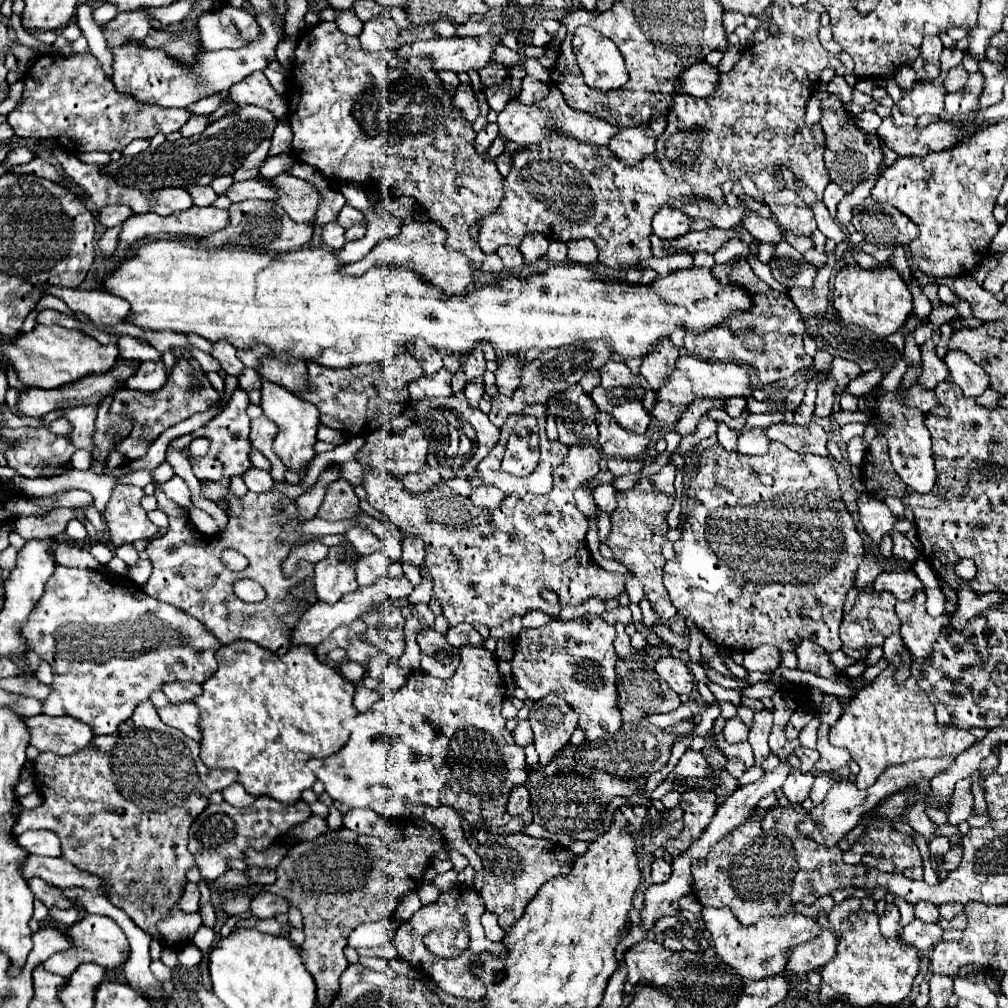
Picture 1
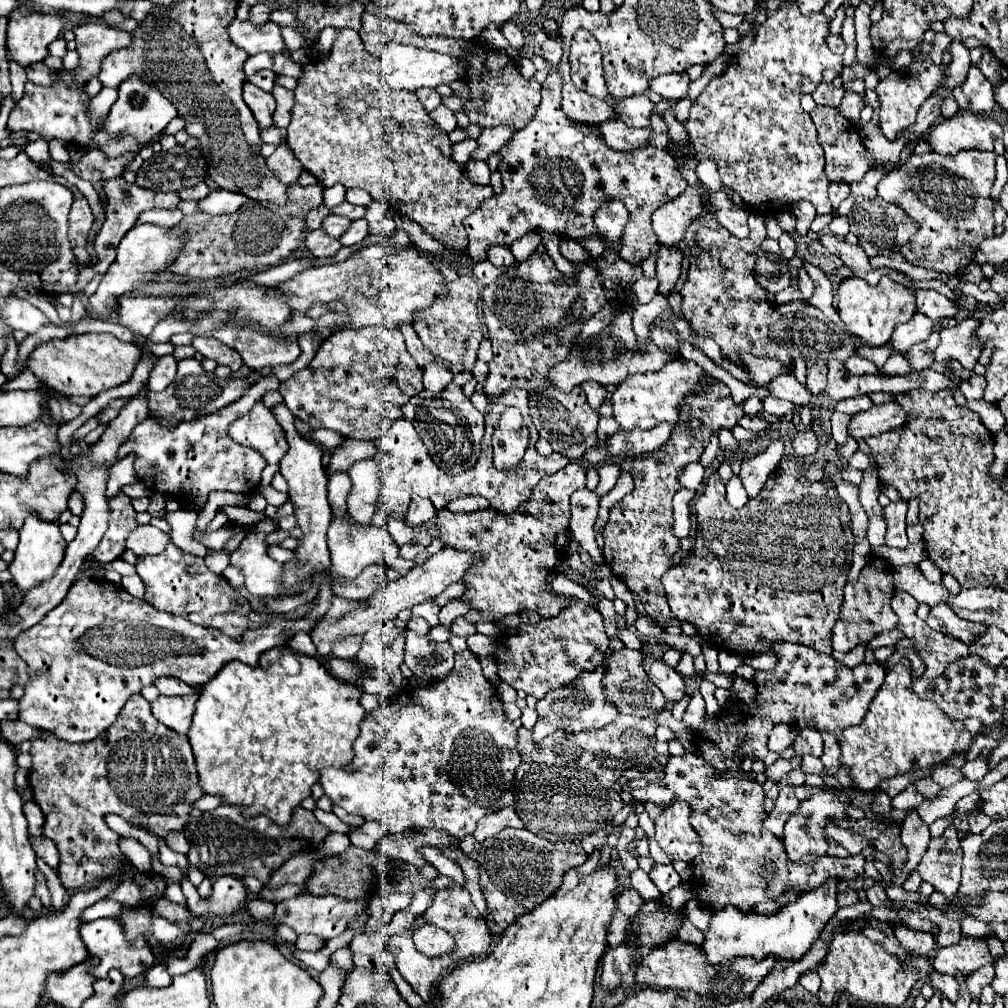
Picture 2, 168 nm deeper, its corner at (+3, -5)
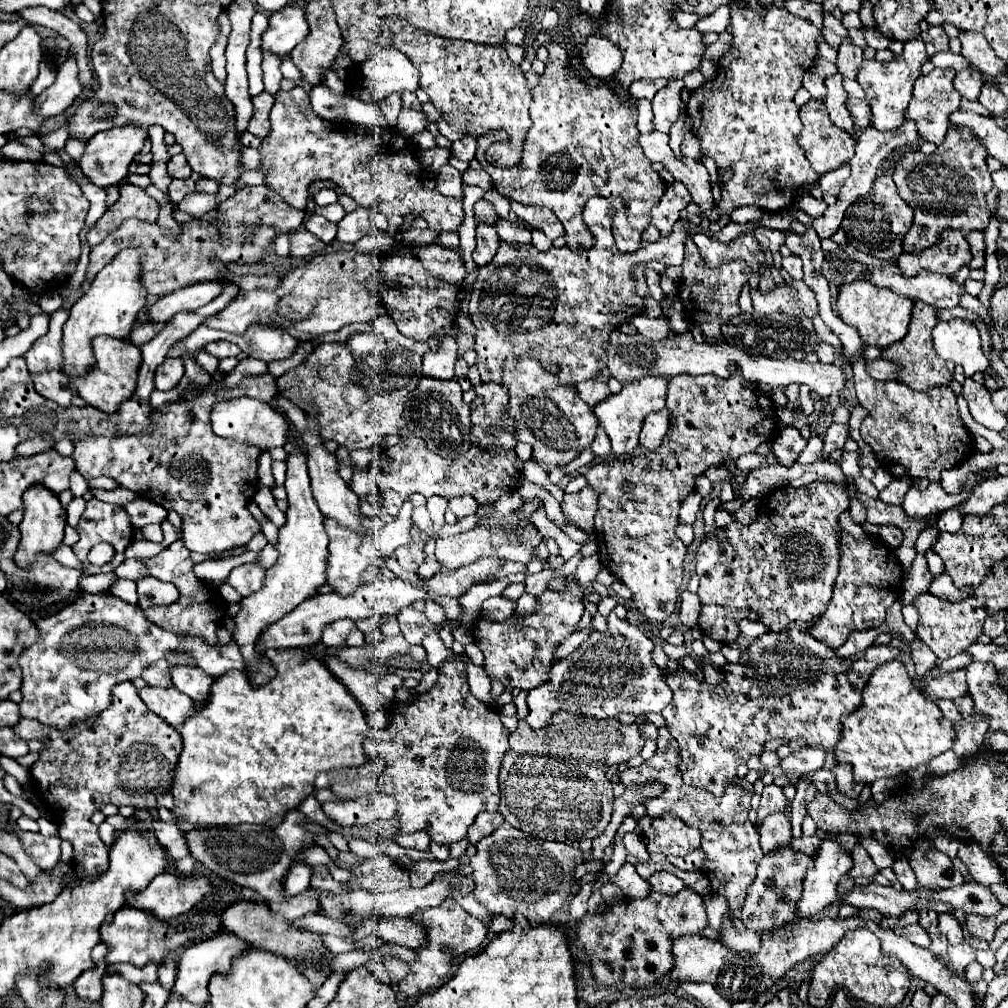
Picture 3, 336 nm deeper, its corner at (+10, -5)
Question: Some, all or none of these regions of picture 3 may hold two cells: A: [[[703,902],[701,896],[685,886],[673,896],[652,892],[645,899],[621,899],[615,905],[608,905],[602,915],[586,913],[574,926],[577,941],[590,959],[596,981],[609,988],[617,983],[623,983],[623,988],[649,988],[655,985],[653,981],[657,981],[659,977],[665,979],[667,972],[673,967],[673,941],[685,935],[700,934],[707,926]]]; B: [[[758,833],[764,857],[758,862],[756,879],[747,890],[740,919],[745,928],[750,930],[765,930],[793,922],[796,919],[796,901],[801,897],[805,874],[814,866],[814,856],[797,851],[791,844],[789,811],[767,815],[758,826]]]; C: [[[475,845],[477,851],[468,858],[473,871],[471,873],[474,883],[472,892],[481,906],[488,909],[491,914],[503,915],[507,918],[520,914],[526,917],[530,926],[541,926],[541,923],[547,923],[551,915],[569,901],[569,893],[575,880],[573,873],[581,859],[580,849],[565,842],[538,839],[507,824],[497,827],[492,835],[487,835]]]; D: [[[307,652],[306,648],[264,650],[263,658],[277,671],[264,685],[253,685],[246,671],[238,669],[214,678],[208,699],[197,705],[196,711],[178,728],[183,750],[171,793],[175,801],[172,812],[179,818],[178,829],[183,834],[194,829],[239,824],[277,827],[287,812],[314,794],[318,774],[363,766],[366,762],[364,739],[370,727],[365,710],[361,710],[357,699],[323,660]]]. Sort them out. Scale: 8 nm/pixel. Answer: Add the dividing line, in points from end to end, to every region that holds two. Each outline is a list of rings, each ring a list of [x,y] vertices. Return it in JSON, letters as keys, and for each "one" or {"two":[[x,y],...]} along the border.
{"A":"one","B":{"two":[[790,843],[780,845],[769,853],[764,854]]},"C":"one","D":"one"}

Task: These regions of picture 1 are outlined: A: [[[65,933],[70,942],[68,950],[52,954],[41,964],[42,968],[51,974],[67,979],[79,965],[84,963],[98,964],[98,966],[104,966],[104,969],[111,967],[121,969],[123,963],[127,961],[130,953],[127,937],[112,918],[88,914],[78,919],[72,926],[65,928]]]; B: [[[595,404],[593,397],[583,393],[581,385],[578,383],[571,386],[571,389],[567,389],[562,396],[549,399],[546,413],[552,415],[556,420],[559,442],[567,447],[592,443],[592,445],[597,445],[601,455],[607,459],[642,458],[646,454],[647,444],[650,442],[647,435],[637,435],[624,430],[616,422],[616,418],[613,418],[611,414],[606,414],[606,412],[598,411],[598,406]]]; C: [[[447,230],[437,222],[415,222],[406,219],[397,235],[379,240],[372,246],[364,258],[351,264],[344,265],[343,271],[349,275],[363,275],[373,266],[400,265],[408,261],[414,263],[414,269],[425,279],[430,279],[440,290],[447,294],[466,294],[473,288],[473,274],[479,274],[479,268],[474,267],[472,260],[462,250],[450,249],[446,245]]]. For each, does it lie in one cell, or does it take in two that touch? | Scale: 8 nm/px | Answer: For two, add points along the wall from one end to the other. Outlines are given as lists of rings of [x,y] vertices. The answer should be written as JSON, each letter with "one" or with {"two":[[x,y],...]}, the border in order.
{"A":"one","B":{"two":[[598,411],[595,415],[597,444]]},"C":"one"}

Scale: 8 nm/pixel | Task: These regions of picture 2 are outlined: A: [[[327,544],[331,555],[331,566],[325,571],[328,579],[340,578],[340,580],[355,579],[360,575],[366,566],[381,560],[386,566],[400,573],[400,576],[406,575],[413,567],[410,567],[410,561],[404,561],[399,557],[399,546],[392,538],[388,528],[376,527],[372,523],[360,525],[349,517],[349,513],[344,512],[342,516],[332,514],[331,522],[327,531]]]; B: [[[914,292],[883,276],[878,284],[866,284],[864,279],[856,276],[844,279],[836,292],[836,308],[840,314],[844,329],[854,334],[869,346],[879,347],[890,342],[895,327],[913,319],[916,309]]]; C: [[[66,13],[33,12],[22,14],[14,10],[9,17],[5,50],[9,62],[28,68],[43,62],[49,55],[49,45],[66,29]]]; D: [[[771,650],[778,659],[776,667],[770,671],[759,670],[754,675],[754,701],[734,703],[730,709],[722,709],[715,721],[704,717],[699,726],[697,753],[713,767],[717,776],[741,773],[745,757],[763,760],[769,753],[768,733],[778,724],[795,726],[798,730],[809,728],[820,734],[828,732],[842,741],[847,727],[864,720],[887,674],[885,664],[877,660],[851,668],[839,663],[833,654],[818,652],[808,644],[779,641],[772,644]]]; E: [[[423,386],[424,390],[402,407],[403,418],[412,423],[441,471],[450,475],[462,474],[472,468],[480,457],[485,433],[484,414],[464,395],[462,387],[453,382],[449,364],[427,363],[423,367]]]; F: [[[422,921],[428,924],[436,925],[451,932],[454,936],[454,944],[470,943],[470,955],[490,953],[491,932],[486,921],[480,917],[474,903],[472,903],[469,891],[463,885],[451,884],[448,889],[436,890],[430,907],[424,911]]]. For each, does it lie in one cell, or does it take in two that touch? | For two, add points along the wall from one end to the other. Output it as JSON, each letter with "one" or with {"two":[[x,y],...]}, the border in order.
{"A":"one","B":"one","C":"one","D":"one","E":{"two":[[452,382],[450,381],[435,394],[429,390],[424,390]]},"F":"one"}

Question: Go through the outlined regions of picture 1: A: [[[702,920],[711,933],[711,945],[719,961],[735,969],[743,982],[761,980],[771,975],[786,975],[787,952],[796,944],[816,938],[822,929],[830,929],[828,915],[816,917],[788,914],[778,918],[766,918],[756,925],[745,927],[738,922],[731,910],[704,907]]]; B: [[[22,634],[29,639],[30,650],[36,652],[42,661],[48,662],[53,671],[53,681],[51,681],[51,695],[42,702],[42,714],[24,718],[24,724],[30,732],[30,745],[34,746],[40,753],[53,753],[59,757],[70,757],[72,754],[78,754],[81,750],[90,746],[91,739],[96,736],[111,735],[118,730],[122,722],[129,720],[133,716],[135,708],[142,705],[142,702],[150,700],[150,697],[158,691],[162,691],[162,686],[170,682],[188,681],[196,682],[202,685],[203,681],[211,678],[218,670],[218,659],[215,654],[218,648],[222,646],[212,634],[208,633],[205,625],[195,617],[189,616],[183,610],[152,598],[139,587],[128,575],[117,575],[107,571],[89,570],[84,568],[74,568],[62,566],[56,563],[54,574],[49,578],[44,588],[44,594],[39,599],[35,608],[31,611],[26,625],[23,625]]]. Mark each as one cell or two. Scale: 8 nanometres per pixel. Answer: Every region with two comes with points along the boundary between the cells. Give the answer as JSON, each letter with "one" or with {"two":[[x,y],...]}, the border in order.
{"A":"one","B":{"two":[[42,714],[77,717],[84,721],[95,734]]}}

